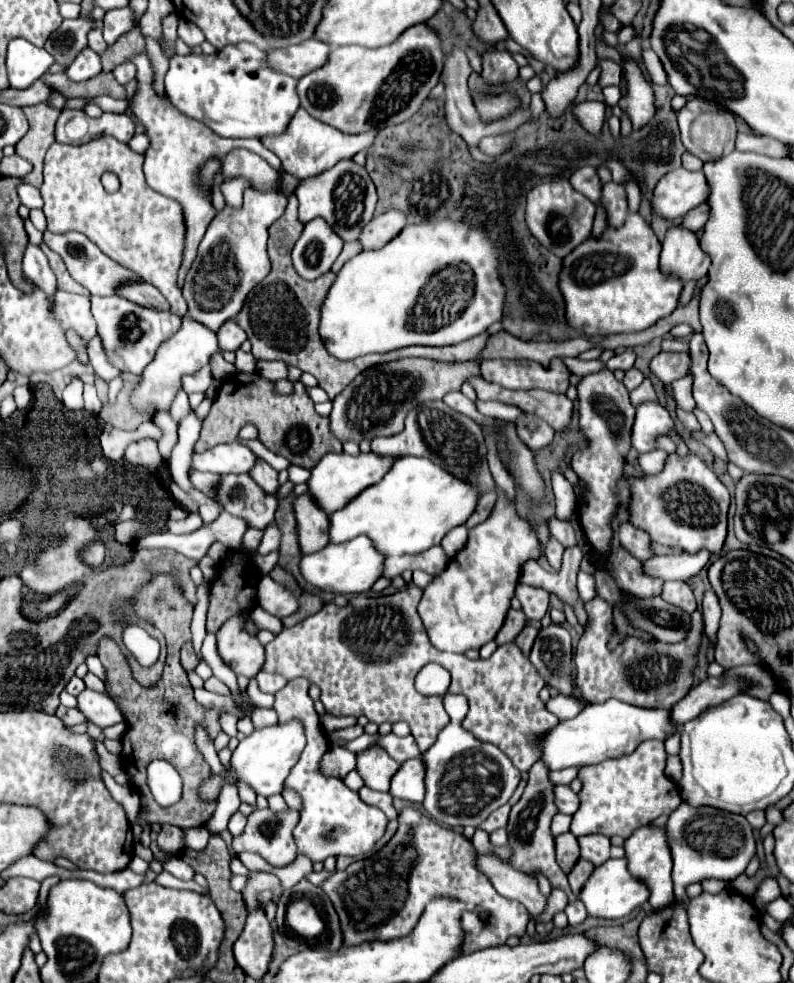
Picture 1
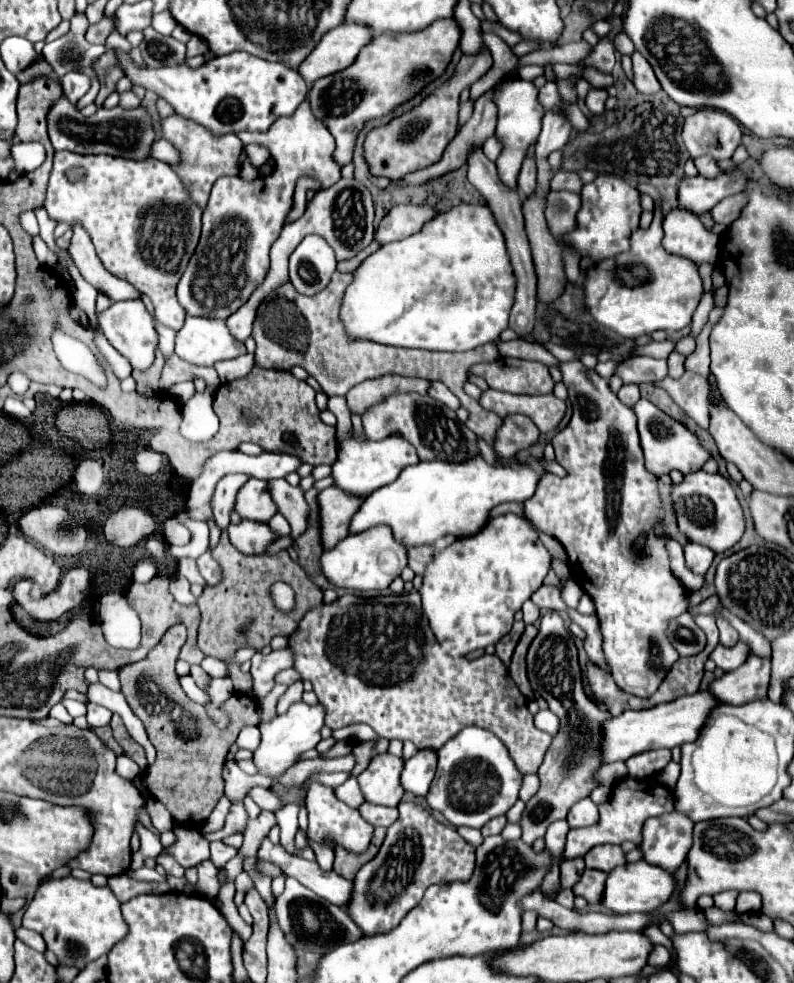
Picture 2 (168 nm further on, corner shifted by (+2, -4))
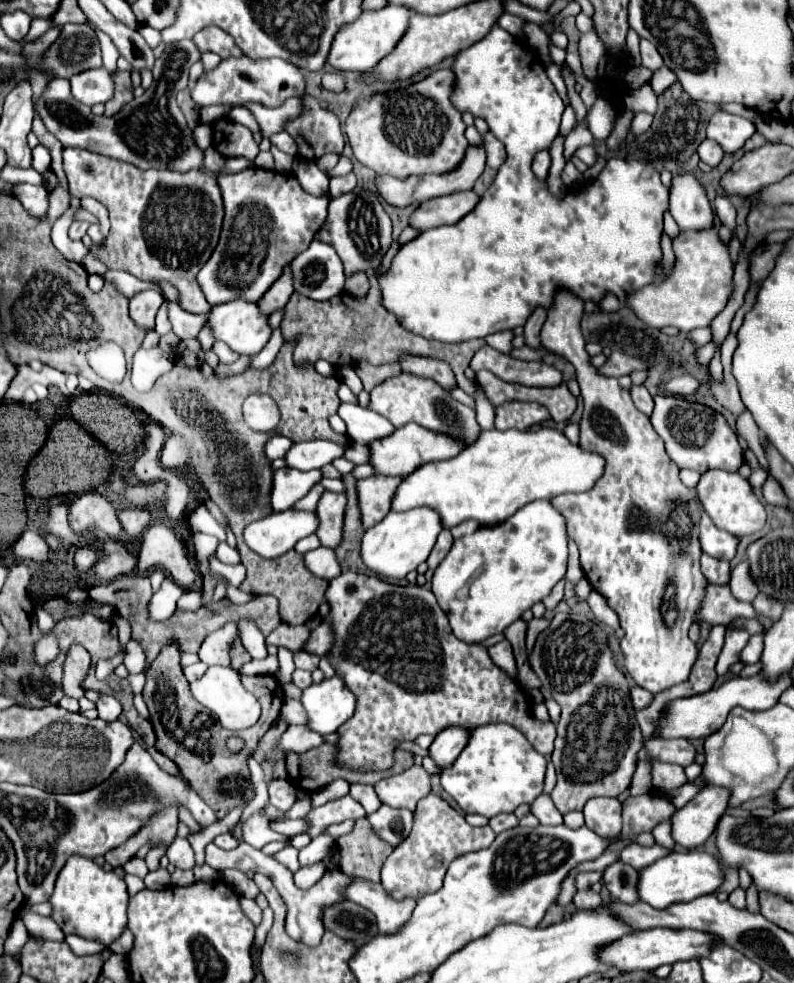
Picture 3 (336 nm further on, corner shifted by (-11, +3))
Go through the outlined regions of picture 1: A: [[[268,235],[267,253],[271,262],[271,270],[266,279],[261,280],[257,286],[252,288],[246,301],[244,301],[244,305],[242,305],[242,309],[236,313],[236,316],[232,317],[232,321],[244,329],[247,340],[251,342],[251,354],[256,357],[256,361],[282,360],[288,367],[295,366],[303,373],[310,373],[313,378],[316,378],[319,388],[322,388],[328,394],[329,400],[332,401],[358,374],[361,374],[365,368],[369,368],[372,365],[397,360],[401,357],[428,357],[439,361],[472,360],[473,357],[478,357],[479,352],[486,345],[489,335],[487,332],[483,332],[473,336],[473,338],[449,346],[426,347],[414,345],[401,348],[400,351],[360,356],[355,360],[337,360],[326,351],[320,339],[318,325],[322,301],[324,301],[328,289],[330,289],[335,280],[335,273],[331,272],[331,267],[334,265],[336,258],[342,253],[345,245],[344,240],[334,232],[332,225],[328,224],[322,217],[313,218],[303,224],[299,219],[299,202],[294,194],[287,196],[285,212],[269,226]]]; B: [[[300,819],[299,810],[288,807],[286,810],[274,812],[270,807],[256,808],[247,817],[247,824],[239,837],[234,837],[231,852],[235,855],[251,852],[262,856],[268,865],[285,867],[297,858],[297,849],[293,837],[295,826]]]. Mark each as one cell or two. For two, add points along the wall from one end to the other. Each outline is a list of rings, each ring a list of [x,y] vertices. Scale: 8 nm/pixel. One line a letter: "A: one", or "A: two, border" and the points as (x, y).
A: two, border (303, 224), (290, 250), (293, 268), (306, 279), (313, 279), (325, 271), (330, 271)
B: one

